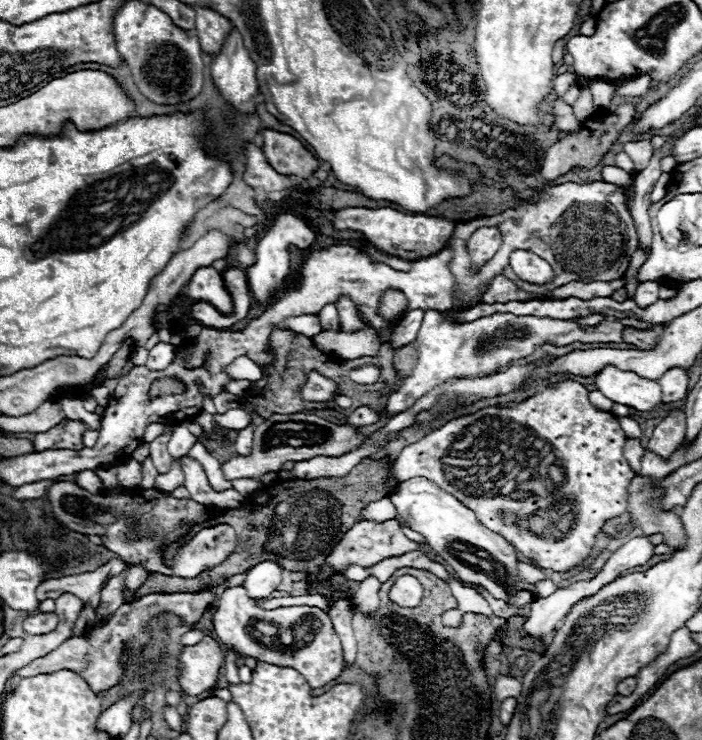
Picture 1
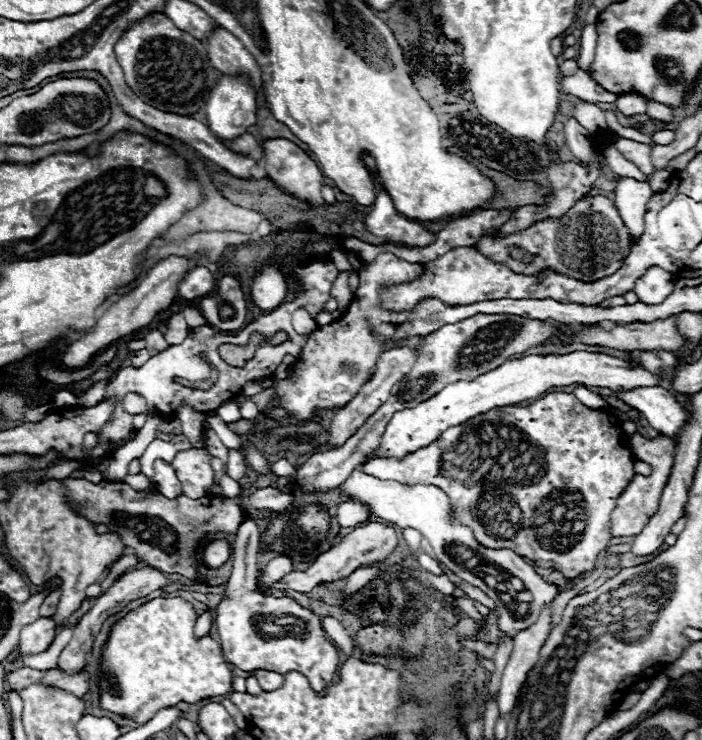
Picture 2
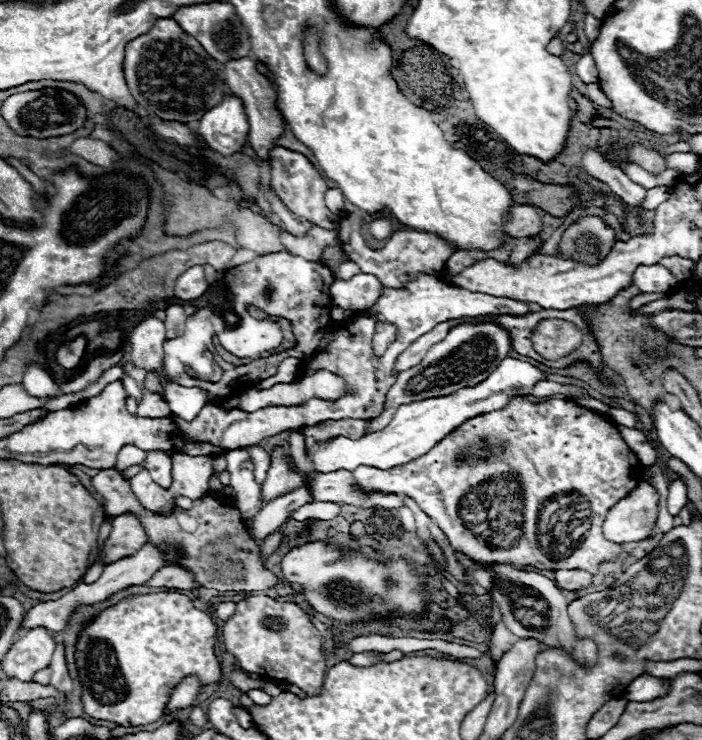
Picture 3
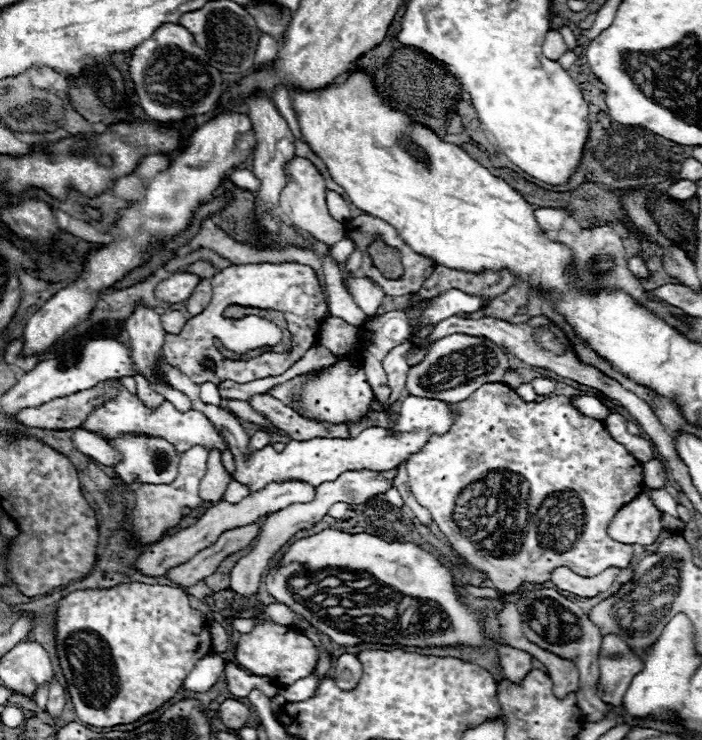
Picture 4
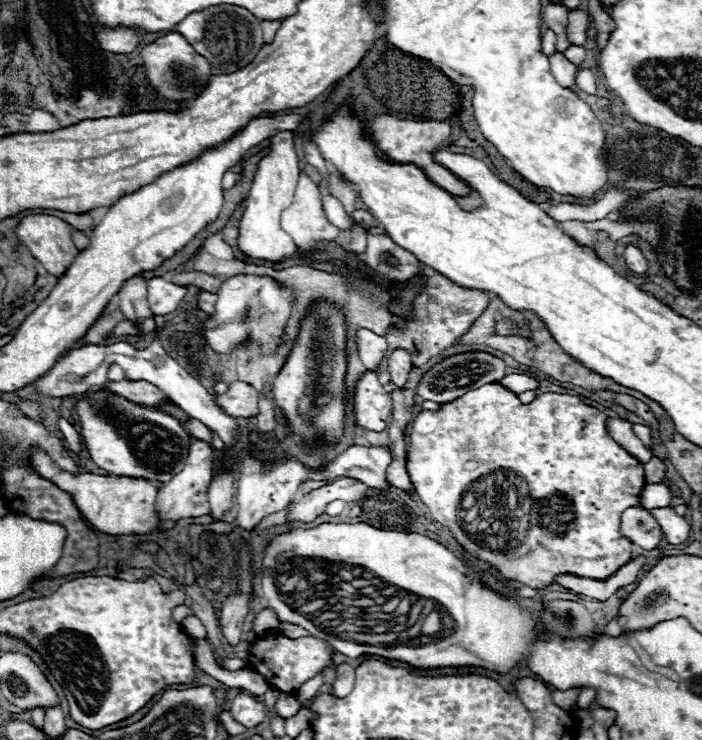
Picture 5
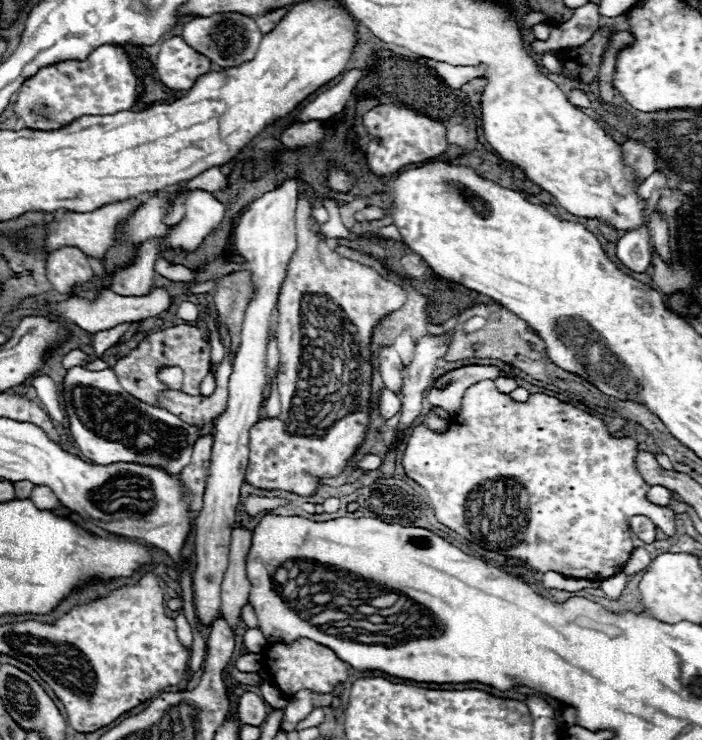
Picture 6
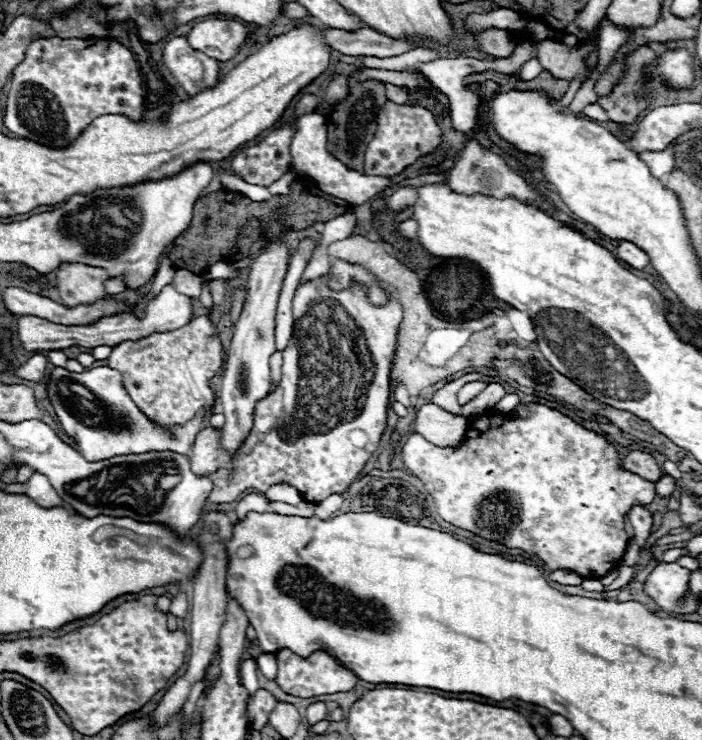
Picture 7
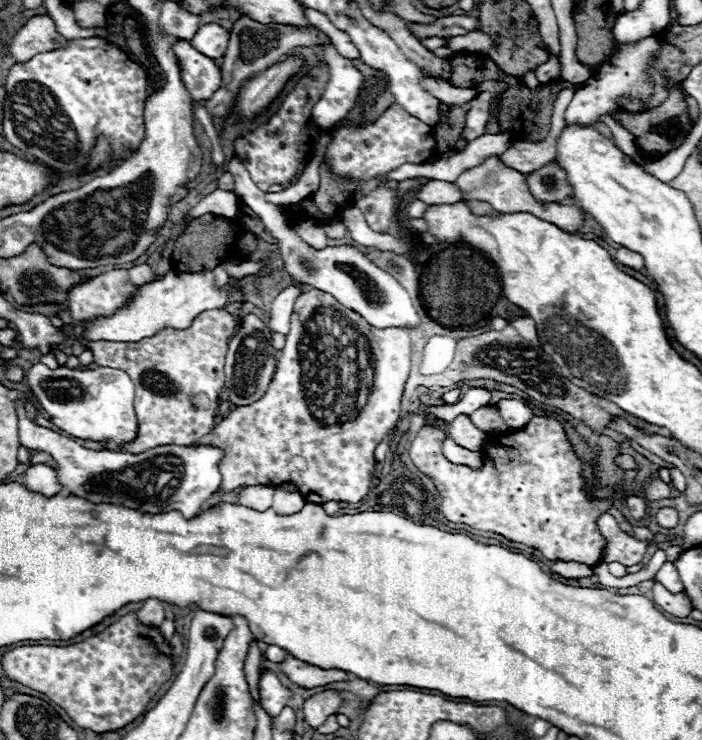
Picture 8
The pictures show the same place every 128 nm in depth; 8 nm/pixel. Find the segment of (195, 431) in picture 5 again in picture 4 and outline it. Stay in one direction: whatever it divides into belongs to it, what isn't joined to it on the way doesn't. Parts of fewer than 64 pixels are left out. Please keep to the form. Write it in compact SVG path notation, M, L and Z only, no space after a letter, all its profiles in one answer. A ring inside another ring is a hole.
M214 450L208 454L208 470L206 470L206 476L202 478L200 482L200 498L204 502L220 502L222 496L224 496L224 490L230 482L230 474L226 472L222 460L220 460L220 452Z

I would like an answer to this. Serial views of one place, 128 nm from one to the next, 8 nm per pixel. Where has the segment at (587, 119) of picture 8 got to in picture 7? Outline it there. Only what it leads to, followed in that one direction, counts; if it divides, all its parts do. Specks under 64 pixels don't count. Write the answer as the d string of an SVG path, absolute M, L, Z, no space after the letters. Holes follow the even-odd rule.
M604 18L600 22L600 32L598 32L598 52L600 52L600 60L598 60L598 70L604 70L608 66L608 62L612 60L612 56L618 52L618 48L626 42L626 34L616 30L614 24ZM592 76L592 78L576 92L576 96L574 96L572 104L570 104L570 112L572 112L572 114L578 114L584 106L594 104L594 102L598 100L598 94L594 92L594 82L596 82L596 78L598 78L598 76Z

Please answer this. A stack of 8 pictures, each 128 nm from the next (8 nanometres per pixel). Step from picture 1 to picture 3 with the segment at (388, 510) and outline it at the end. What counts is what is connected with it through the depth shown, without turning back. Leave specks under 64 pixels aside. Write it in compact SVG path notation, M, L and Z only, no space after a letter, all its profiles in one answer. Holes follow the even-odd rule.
M312 502L294 510L290 518L294 520L332 520L342 512L342 506L334 502Z

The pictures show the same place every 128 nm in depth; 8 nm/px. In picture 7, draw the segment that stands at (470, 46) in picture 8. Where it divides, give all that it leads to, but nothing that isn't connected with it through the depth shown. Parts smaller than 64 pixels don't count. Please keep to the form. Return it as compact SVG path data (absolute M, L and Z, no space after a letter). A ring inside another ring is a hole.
M486 30L486 32L476 36L476 46L482 52L494 54L496 58L506 58L506 56L510 56L514 52L516 40L506 30Z

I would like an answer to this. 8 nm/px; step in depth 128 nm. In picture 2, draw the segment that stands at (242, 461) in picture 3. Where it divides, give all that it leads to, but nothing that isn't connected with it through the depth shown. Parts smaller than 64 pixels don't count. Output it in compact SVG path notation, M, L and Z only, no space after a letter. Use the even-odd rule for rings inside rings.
M246 520L238 530L236 540L232 542L232 576L224 588L226 594L222 596L214 614L214 624L218 630L224 658L244 672L252 672L256 668L278 674L298 670L310 680L310 688L314 688L314 692L322 692L340 666L338 648L332 644L332 640L328 640L322 628L322 618L318 614L300 606L294 598L284 596L282 600L278 600L256 588L254 576L258 550L260 530L254 520ZM256 618L264 618L270 626L278 626L280 632L266 632L256 628Z

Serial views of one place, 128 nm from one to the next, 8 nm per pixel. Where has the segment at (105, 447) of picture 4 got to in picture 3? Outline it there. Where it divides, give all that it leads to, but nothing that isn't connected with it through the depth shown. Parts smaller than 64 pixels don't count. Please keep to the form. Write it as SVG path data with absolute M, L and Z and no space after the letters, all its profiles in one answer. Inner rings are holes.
M126 446L126 448L120 450L118 460L116 460L116 466L118 466L118 470L126 470L128 466L142 464L144 460L146 460L146 452L144 450L134 448L134 446Z

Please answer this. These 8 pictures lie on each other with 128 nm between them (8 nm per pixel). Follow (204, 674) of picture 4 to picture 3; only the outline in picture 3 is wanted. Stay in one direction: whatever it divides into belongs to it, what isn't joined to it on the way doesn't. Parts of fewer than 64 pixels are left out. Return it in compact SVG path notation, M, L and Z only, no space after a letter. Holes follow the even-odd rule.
M186 678L186 680L174 690L174 696L170 698L170 704L166 706L166 710L168 710L170 714L174 714L174 712L178 712L178 710L182 710L182 708L192 706L192 702L194 702L194 698L196 698L196 694L198 694L200 690L202 690L202 686L200 686L198 678Z

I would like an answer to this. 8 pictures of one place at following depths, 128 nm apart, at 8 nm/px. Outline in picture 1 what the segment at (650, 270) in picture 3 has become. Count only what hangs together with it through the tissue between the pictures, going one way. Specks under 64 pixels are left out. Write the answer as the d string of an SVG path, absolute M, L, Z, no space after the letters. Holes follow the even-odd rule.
M640 282L632 300L636 302L638 308L646 308L654 304L654 300L658 300L658 288L660 288L660 282Z

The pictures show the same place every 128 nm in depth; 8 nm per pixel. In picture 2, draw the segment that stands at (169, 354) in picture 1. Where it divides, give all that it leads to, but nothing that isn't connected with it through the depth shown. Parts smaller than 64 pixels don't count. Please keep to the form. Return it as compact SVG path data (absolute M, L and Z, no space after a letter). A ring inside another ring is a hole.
M150 330L144 334L144 340L148 342L146 350L148 350L150 356L156 356L160 352L164 352L168 348L168 342L164 340L164 336L158 332L158 330Z

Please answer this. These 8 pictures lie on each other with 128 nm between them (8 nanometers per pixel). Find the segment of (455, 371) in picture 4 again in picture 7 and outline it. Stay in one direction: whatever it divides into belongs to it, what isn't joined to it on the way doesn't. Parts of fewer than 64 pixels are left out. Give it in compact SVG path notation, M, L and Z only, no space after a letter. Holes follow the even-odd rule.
M470 372L470 374L460 376L458 380L452 380L452 382L448 382L444 388L440 388L440 390L434 392L432 402L438 404L442 410L454 414L454 416L462 416L462 404L458 404L458 398L456 398L456 396L458 396L458 390L460 390L464 384L468 384L468 382L472 382L472 380L480 380L480 378L484 378L484 374L480 374L480 372Z

